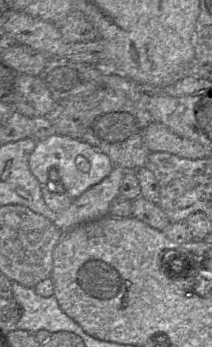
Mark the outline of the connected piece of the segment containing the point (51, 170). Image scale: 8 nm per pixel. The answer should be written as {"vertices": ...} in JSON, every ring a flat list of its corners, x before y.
{"vertices":[[52,135,46,139,36,140,28,165,31,173,41,185,62,189,76,199,86,190,100,183,114,168,110,158,95,150,90,144,66,135]]}

